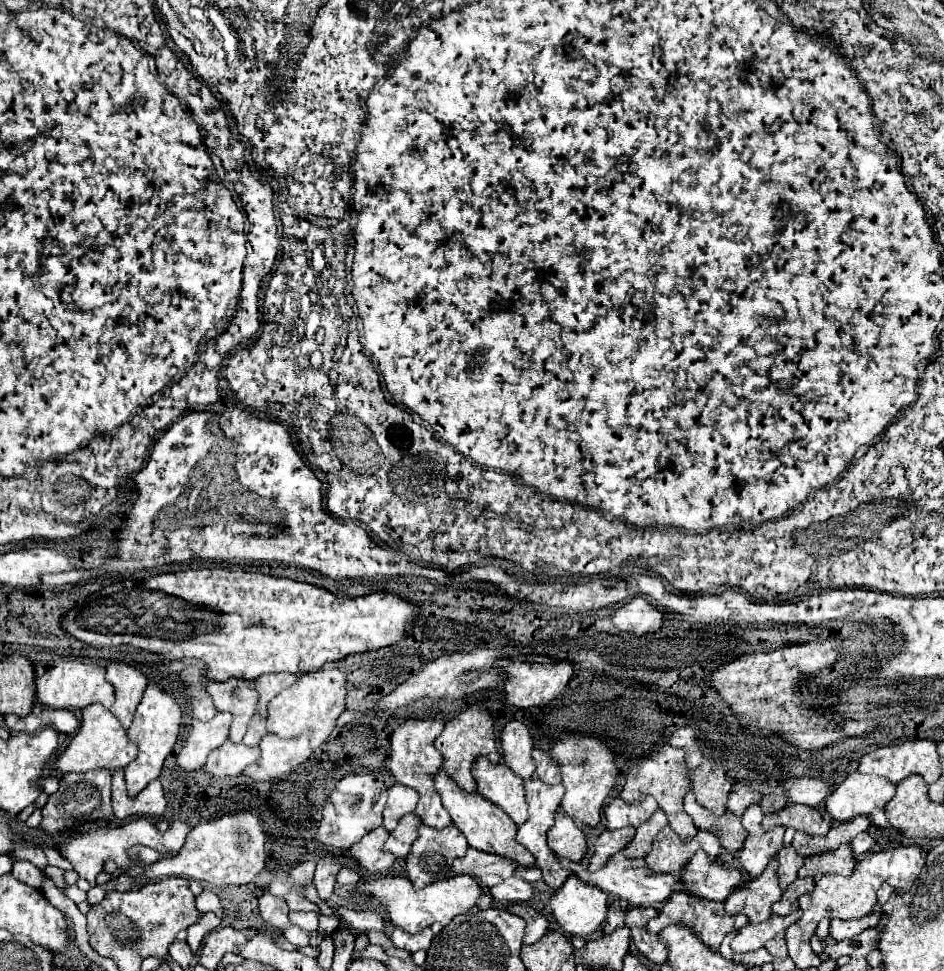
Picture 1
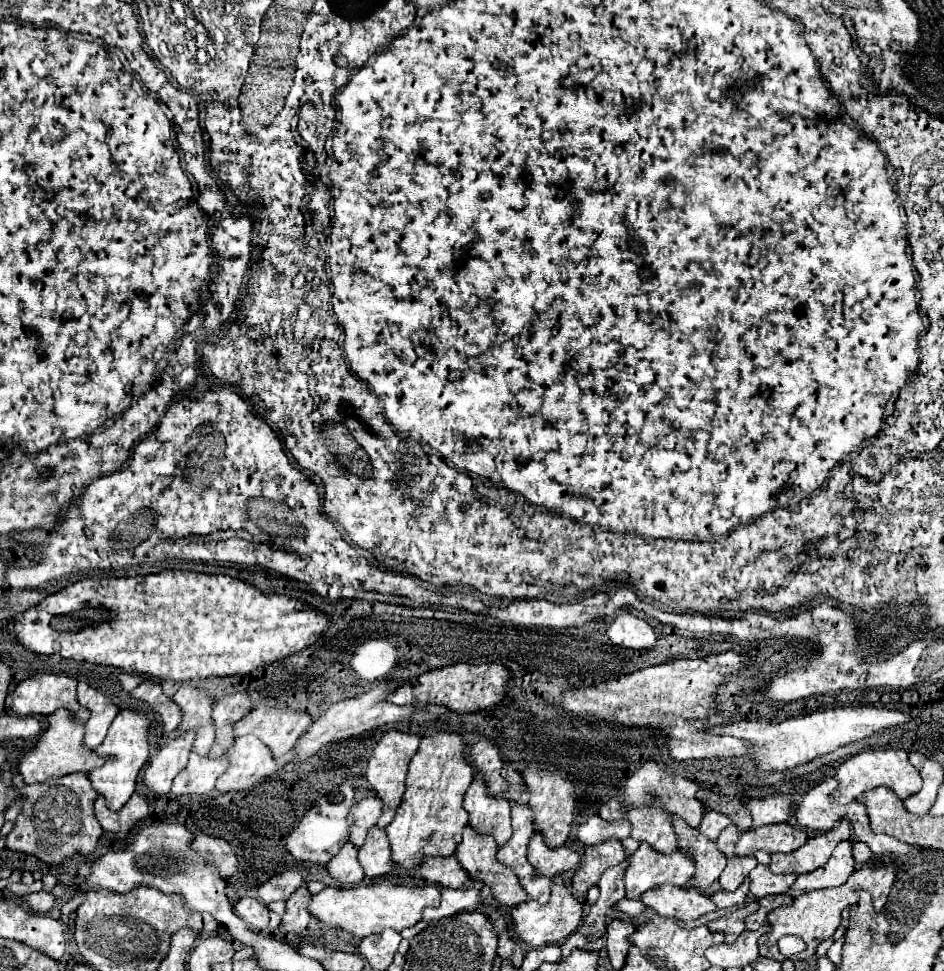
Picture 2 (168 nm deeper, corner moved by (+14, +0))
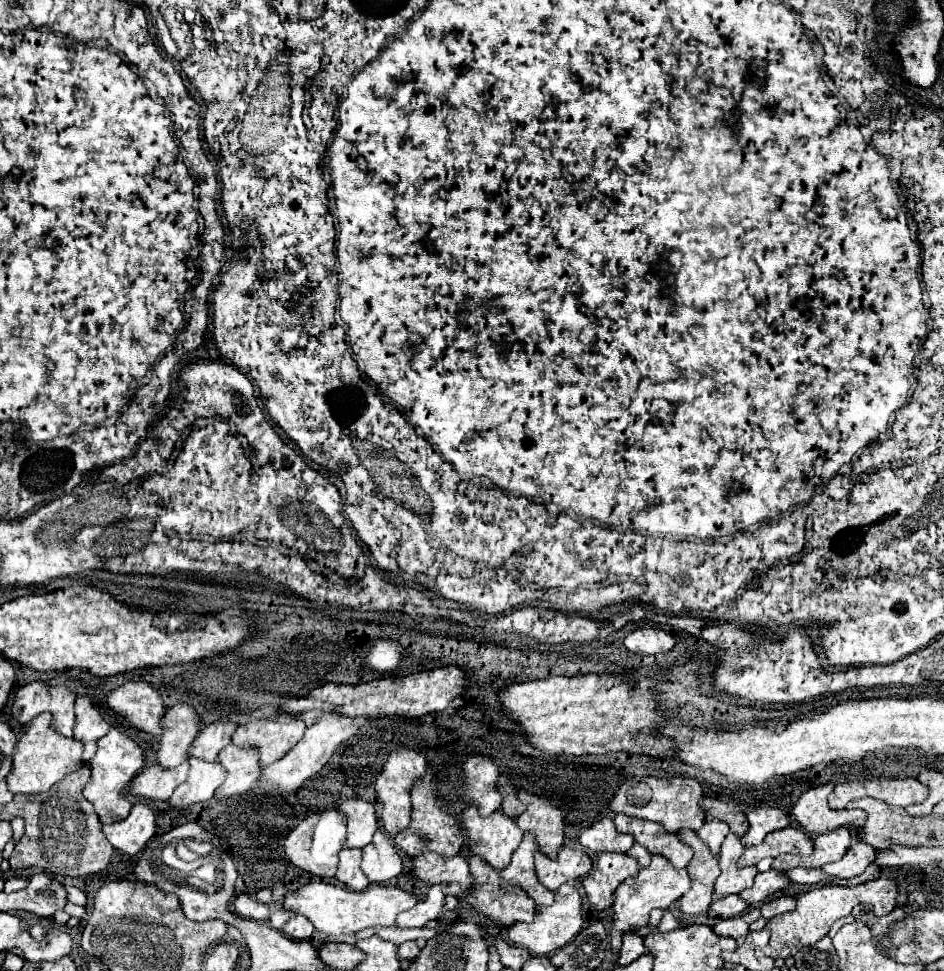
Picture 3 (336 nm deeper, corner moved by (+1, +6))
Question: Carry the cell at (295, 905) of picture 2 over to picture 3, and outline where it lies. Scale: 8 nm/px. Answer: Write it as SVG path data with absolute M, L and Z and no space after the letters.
M293 914L291 920L283 926L283 934L287 938L293 938L293 940L307 940L311 938L313 934L313 924L309 924L309 920L305 920L305 916L297 916Z

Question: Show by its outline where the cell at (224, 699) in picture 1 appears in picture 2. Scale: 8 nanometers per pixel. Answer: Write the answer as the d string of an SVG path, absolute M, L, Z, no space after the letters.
M178 688L172 700L178 704L182 712L182 720L174 730L174 736L180 736L188 730L196 730L192 752L204 756L214 742L214 730L210 718L212 700L206 696L204 690L196 690L196 688Z

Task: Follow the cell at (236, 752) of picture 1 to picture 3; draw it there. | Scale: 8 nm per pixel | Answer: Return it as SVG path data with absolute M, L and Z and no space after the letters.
M191 756L189 764L191 764L191 770L189 770L187 780L179 784L173 796L169 798L171 806L175 808L187 808L195 802L205 802L213 798L215 790L225 780L225 768L221 768L221 764L217 762L205 762Z

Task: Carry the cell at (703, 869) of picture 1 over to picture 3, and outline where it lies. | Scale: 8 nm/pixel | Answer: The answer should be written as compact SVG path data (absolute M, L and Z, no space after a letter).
M767 870L755 876L755 884L747 890L743 890L739 896L741 900L745 900L749 906L757 906L761 902L765 902L769 896L783 892L789 886L789 878L785 876L785 872L779 870Z

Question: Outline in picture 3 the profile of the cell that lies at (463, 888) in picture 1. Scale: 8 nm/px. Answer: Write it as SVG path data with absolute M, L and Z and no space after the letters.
M311 882L299 888L297 892L287 894L283 904L285 908L307 916L313 922L315 930L325 932L327 936L341 936L349 932L361 932L373 926L395 926L397 916L405 910L411 910L417 904L417 896L401 888L381 886L381 884L377 886L371 884L367 890L353 892L329 882Z

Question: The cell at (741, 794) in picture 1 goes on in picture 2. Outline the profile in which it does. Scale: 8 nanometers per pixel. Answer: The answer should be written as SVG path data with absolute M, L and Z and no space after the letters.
M706 810L702 824L698 826L698 832L704 834L708 840L716 840L718 834L728 826L728 818L724 818L724 814L716 814L712 810Z

